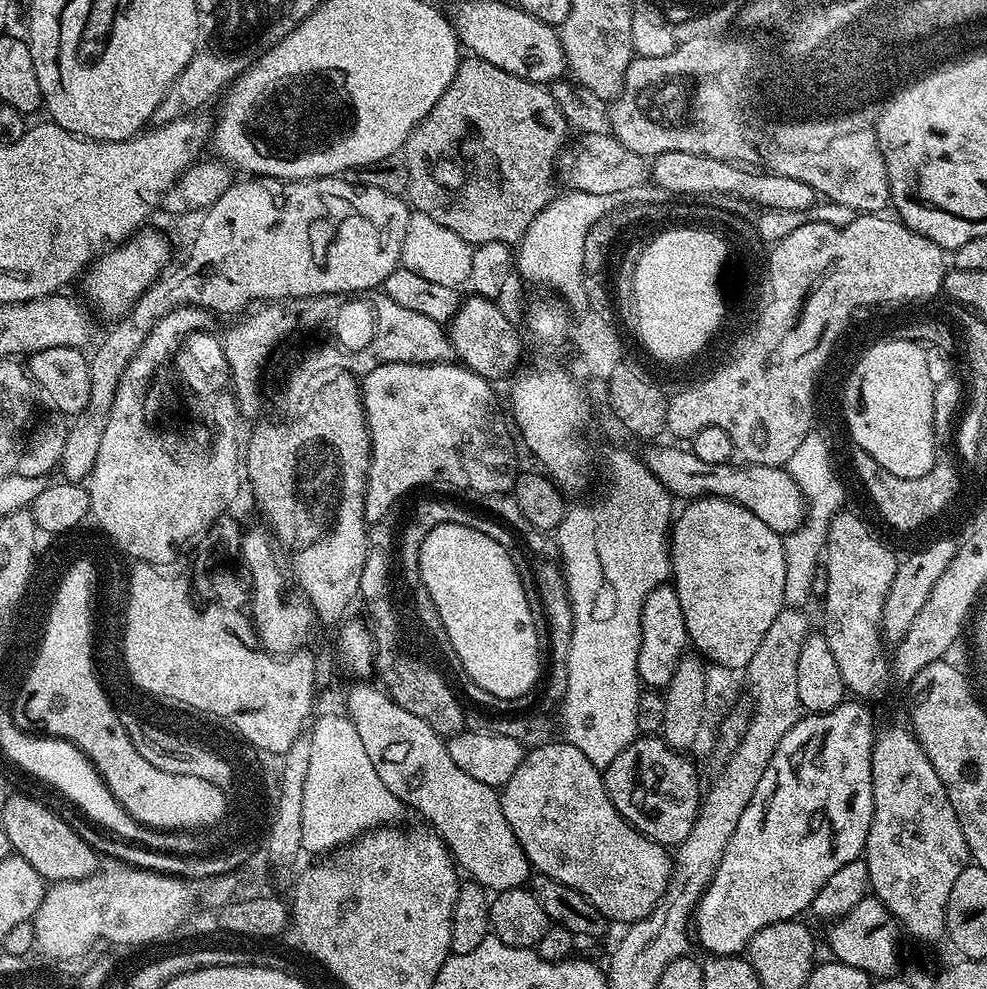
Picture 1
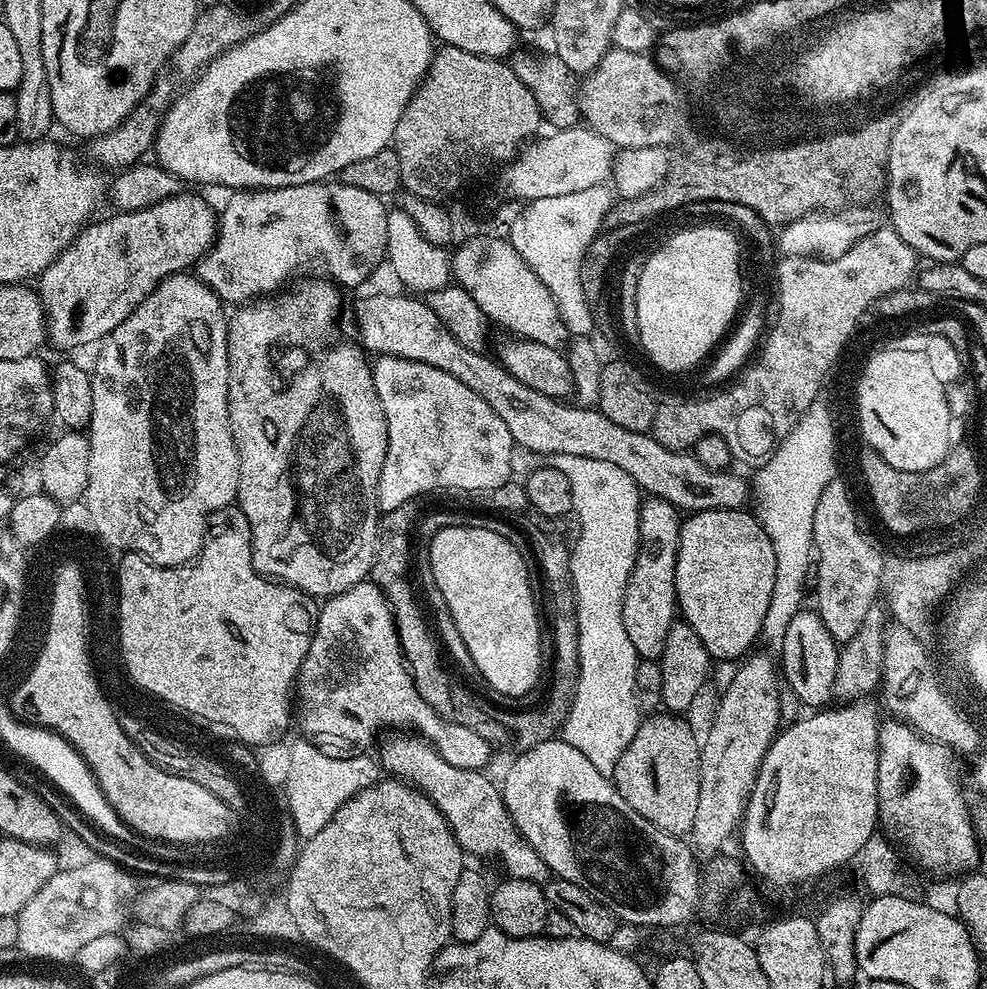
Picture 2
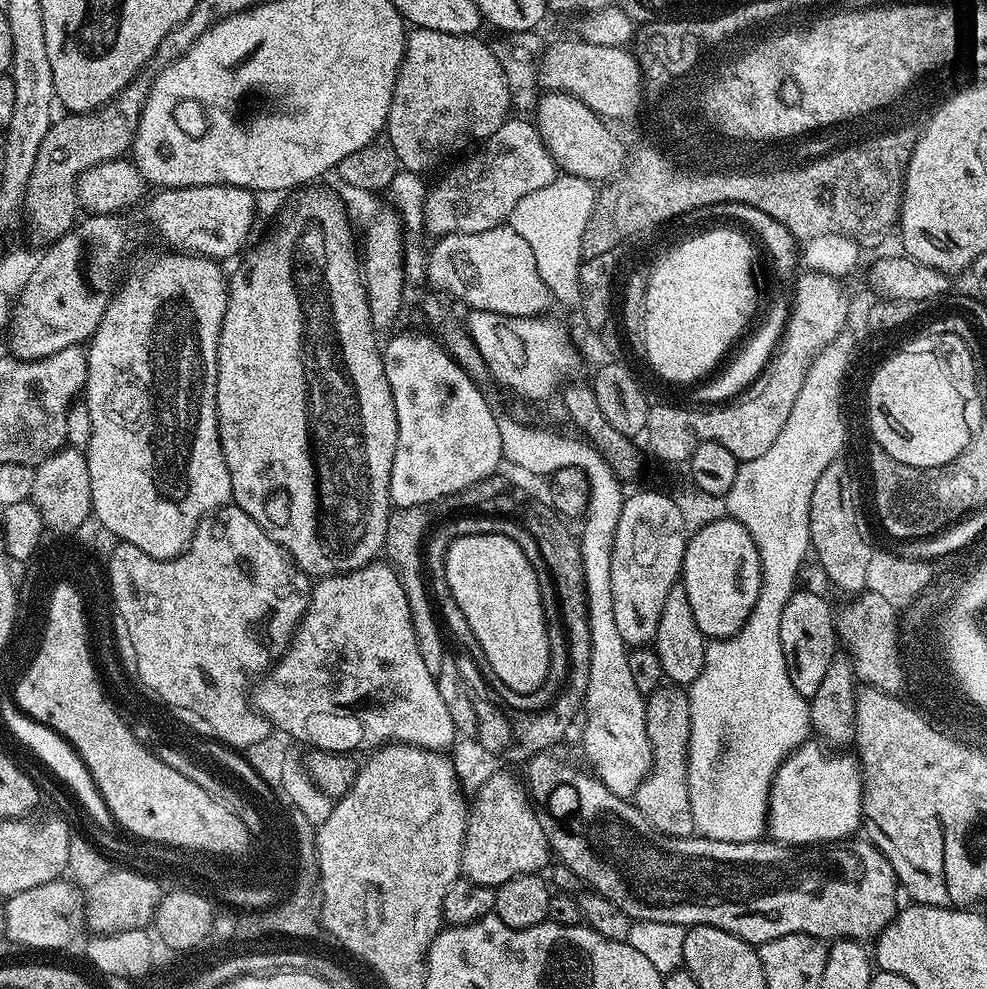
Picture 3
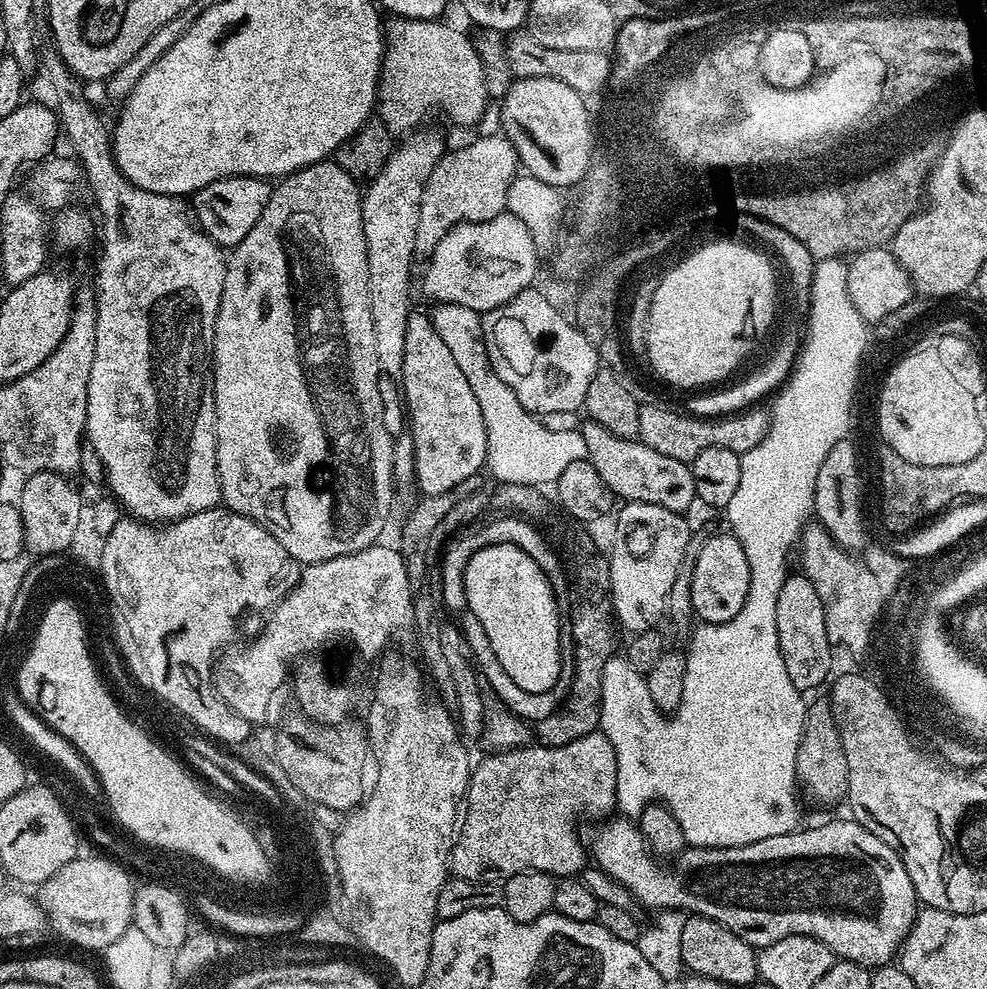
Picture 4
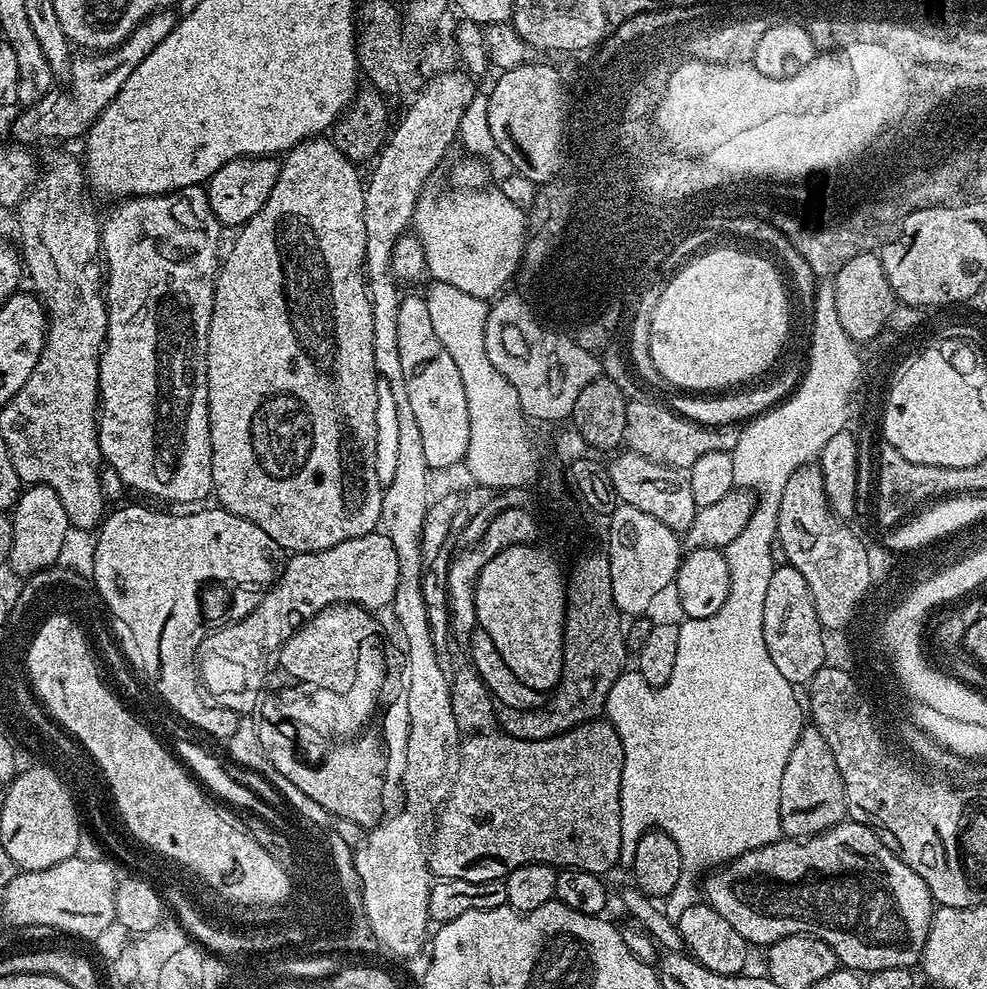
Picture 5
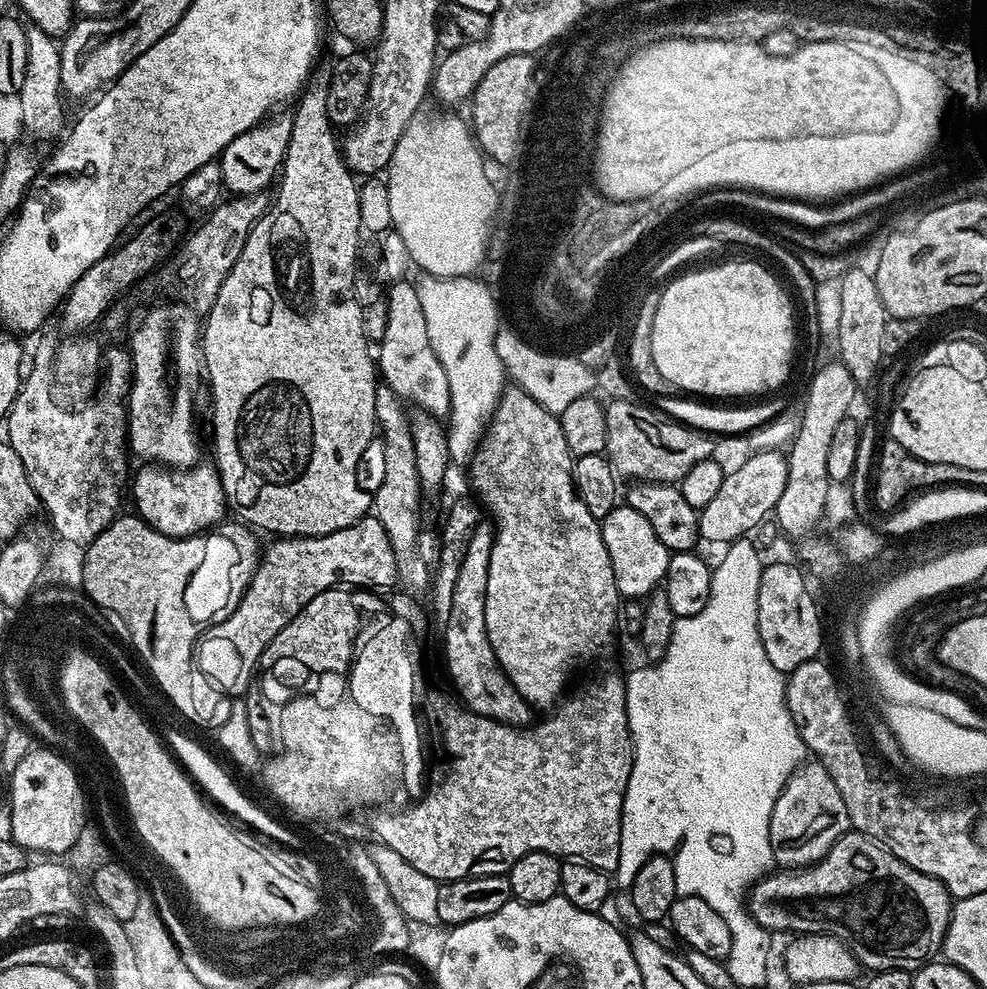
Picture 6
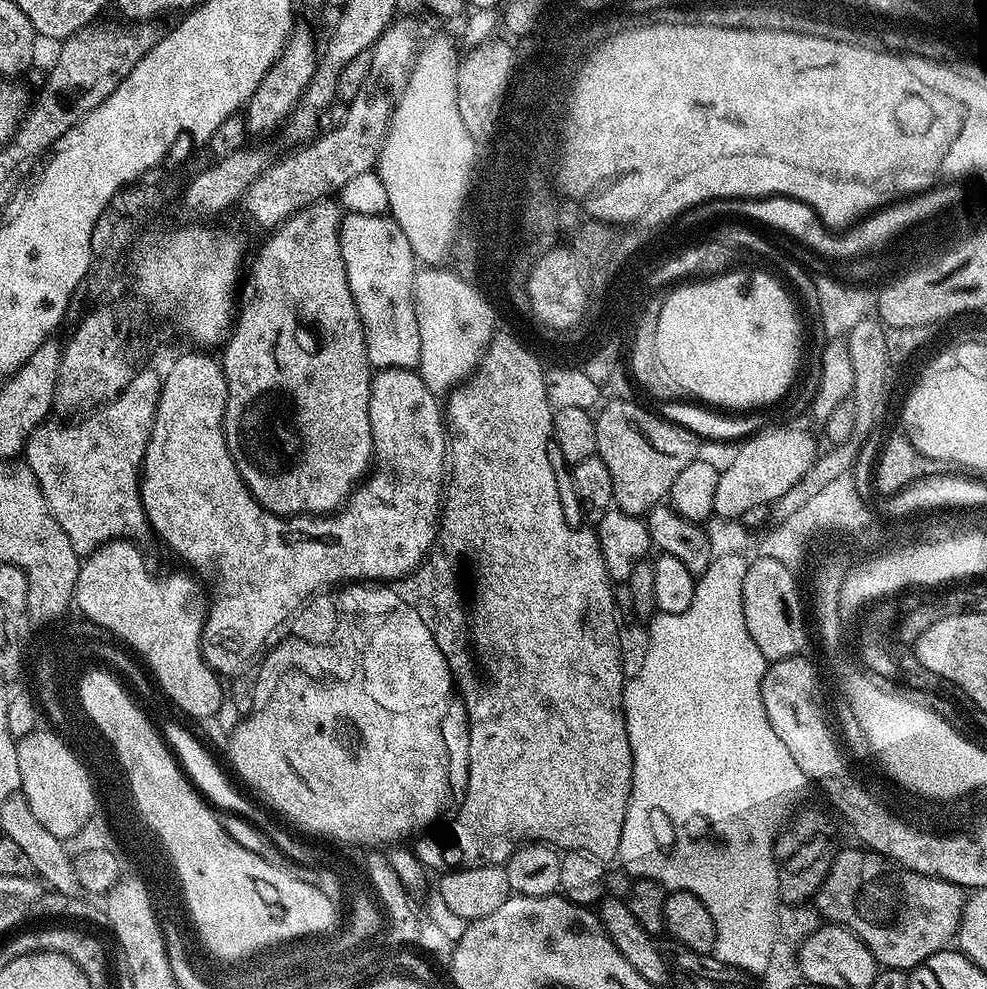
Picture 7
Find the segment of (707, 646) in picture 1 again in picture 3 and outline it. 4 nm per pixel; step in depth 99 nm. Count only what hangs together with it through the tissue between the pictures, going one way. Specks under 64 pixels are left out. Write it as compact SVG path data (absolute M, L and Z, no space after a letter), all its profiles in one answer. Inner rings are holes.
M735 518L712 520L689 535L682 583L694 619L709 641L737 636L750 618L762 586L762 558L750 530Z

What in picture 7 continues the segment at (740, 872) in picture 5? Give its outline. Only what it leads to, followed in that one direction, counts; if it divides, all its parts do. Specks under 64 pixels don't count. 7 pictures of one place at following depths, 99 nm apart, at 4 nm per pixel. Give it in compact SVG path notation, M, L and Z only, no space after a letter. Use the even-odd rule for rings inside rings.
M863 846L855 847L848 848L845 852L837 851L832 857L828 876L814 897L815 911L827 923L849 928L868 947L870 954L874 954L881 969L911 970L926 962L926 958L945 951L951 945L948 943L957 939L960 930L960 919L966 903L965 889L940 876L914 872L903 864L888 860L876 852L869 852Z

